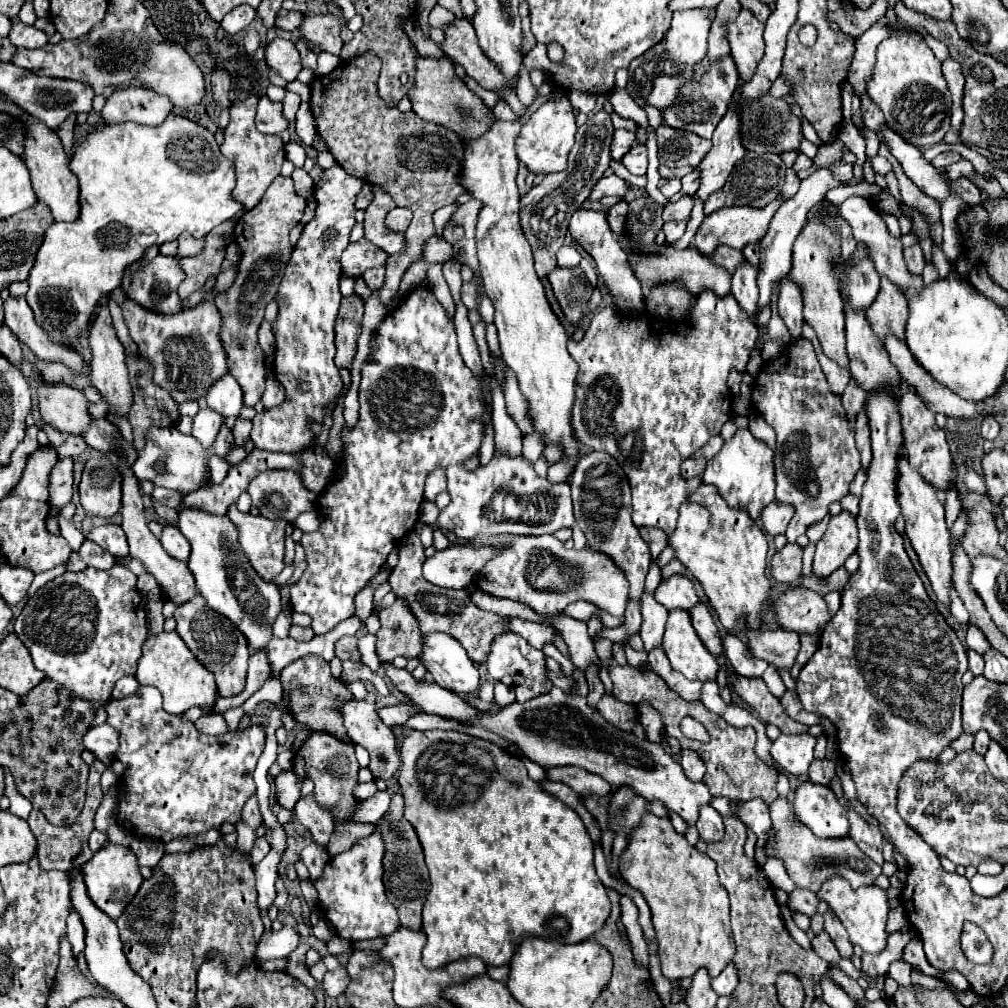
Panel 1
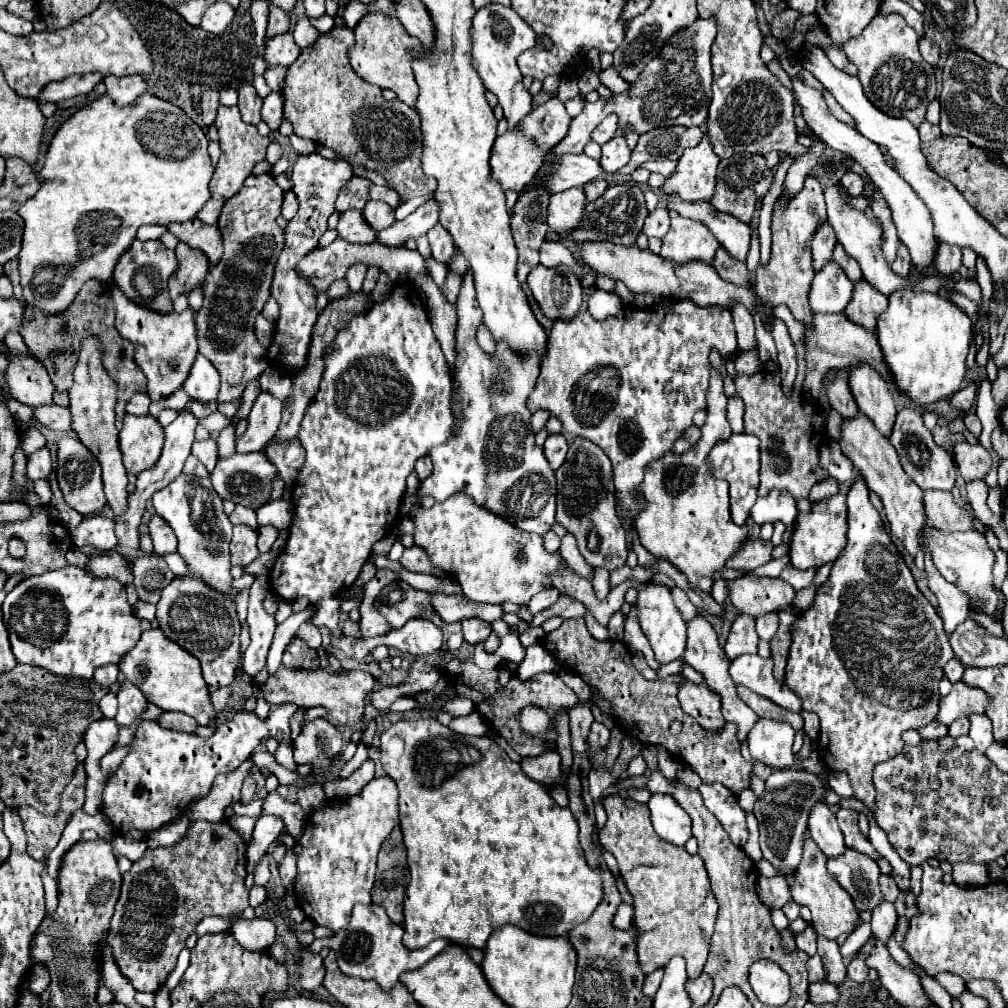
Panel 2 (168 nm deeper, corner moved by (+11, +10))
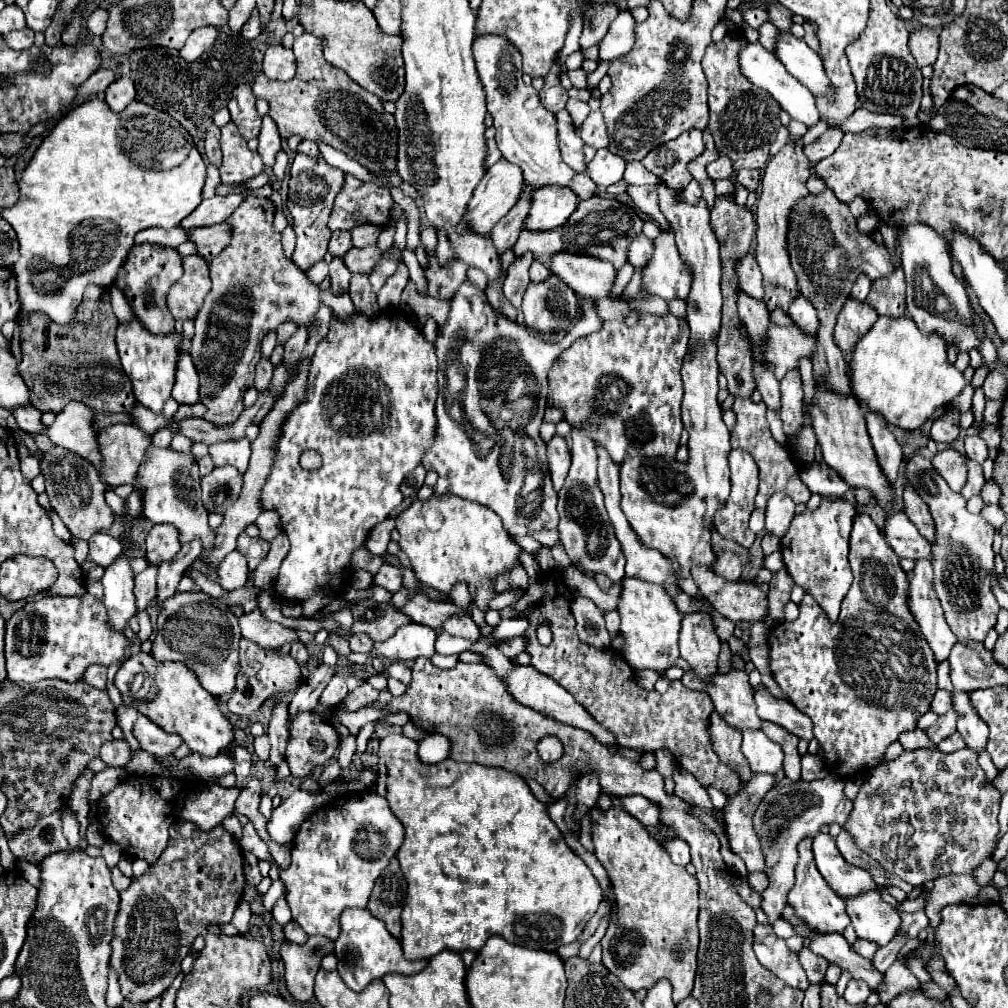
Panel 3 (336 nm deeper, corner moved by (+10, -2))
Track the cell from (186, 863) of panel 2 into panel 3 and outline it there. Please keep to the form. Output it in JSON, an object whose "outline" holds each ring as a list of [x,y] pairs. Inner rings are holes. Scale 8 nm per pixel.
{"outline":[[[183,819],[175,821],[161,859],[121,893],[111,967],[119,973],[123,997],[131,1003],[147,1003],[161,995],[179,975],[181,961],[207,925],[231,921],[243,885],[243,853],[223,827],[201,831]]]}

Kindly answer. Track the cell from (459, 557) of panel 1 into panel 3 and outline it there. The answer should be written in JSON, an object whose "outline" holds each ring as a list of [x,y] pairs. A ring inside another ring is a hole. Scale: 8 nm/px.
{"outline":[[[383,563],[381,569],[373,575],[373,585],[385,587],[385,589],[389,589],[391,593],[395,593],[395,591],[401,589],[401,571],[399,571],[395,565]]]}

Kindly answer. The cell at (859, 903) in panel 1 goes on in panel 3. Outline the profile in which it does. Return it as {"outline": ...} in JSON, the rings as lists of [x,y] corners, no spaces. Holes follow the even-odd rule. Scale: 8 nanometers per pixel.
{"outline":[[[811,837],[803,839],[797,845],[799,851],[799,861],[795,867],[795,883],[789,889],[787,901],[791,903],[791,907],[795,909],[795,913],[799,917],[803,917],[807,921],[807,925],[817,931],[817,933],[843,933],[843,929],[851,923],[849,915],[845,913],[845,901],[839,899],[825,883],[825,879],[821,879],[821,873],[817,871],[815,859],[813,859],[813,851],[811,851]]]}

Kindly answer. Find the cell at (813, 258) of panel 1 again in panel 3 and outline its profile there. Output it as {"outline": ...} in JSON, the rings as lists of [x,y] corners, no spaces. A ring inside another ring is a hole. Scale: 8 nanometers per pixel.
{"outline":[[[791,121],[787,129],[789,129],[789,143],[777,155],[773,155],[763,169],[759,197],[757,197],[757,209],[755,209],[755,223],[757,223],[755,259],[763,273],[767,309],[775,309],[777,305],[787,309],[789,303],[799,295],[797,277],[795,277],[795,273],[789,265],[789,257],[787,257],[785,235],[787,235],[787,217],[789,217],[791,207],[797,205],[799,199],[803,199],[809,193],[805,187],[805,181],[811,175],[811,163],[803,155],[803,135],[807,133],[807,127],[803,123]]]}

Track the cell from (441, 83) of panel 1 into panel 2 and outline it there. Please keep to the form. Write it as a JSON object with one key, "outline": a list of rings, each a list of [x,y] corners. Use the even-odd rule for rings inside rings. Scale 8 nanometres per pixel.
{"outline":[[[370,13],[362,17],[354,31],[356,31],[356,45],[350,51],[350,59],[358,75],[368,83],[378,85],[380,89],[392,89],[400,101],[414,107],[418,87],[412,71],[412,59],[414,55],[424,53],[420,39],[408,35],[398,19],[390,19],[382,13]]]}

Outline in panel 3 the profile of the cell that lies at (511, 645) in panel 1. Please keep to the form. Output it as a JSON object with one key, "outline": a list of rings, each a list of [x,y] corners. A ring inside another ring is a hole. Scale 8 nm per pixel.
{"outline":[[[455,615],[453,619],[447,619],[445,627],[443,627],[449,635],[461,635],[461,637],[469,637],[469,639],[477,639],[479,627],[473,623],[471,615]]]}

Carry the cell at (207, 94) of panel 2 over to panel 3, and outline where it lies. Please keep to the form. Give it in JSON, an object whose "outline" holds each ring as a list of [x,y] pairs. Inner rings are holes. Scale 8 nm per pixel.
{"outline":[[[215,125],[209,127],[207,135],[205,135],[205,153],[207,153],[207,161],[213,163],[215,167],[221,165],[221,147],[219,147],[219,129]]]}

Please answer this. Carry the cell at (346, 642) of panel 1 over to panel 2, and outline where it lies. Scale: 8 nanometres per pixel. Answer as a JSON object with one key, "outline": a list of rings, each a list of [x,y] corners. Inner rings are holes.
{"outline":[[[302,623],[300,629],[296,631],[296,637],[304,639],[312,649],[320,649],[322,647],[322,633],[316,625],[312,623]]]}

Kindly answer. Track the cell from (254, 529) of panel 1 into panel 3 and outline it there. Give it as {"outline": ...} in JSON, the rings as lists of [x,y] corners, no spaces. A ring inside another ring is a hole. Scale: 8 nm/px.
{"outline":[[[233,551],[223,559],[223,563],[217,569],[219,585],[225,591],[233,591],[237,587],[243,587],[247,581],[247,573],[249,573],[249,569],[247,569],[245,555],[241,555],[239,551]]]}

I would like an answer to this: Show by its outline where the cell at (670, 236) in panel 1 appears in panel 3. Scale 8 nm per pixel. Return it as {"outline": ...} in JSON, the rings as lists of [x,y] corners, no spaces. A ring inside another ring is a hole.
{"outline":[[[639,235],[637,239],[633,239],[633,243],[629,245],[629,255],[627,261],[635,267],[641,269],[645,267],[645,263],[649,261],[649,255],[653,253],[653,241],[649,241],[645,235]]]}

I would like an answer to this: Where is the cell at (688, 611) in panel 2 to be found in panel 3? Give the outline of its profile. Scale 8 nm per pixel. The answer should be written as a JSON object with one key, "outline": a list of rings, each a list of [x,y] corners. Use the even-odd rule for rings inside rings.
{"outline":[[[693,613],[683,617],[679,651],[701,681],[709,681],[717,673],[719,645],[721,643],[715,635],[715,627],[709,615]]]}

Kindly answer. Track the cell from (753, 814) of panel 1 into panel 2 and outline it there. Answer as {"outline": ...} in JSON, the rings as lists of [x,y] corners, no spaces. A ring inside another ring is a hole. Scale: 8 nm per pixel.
{"outline":[[[720,783],[702,785],[700,793],[704,805],[720,819],[732,843],[744,847],[748,841],[748,827],[746,827],[746,811],[738,805],[738,797]]]}

